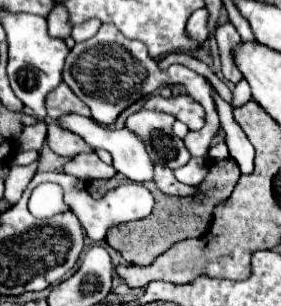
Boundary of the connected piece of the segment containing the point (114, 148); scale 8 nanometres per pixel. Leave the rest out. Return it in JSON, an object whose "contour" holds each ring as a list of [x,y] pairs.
{"contour":[[[67,113],[61,115],[57,119],[57,123],[65,129],[71,129],[73,133],[81,135],[93,149],[105,149],[111,153],[113,157],[113,167],[123,173],[127,179],[137,181],[137,183],[145,183],[145,181],[153,181],[153,169],[149,169],[147,163],[147,151],[143,151],[143,143],[139,143],[139,139],[135,139],[135,135],[131,135],[131,131],[127,129],[111,129],[105,125],[99,125],[93,117],[85,117],[79,113]]]}

